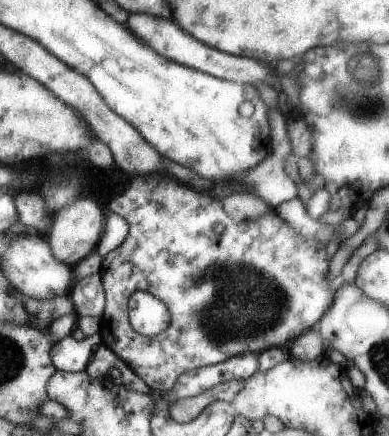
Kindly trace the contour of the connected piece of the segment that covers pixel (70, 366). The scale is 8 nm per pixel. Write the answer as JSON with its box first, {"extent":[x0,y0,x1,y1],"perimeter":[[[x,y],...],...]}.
{"extent":[53,332,101,372],"perimeter":[[[100,332],[86,336],[81,341],[75,340],[72,334],[69,334],[53,346],[53,365],[57,370],[66,372],[86,371],[96,347],[101,343]]]}

